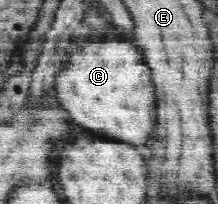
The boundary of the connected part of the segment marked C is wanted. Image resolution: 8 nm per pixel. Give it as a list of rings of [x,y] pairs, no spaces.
[[[119,40],[87,43],[79,50],[79,56],[71,56],[69,67],[63,69],[58,78],[58,86],[59,92],[63,92],[63,105],[73,120],[121,142],[145,144],[151,140],[159,98],[153,68],[145,62],[145,56],[138,46]]]

